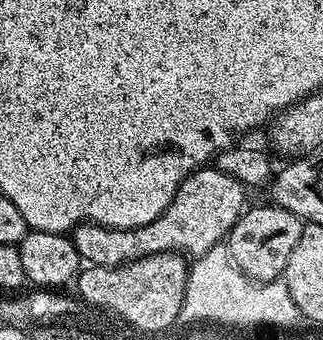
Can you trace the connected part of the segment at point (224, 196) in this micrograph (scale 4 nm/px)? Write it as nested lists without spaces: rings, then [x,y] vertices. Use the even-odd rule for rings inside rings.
[[[215,165],[199,167],[186,177],[186,181],[182,181],[178,193],[174,193],[174,201],[166,205],[162,217],[154,217],[150,225],[114,229],[97,223],[77,223],[70,232],[70,238],[81,260],[93,267],[120,267],[123,263],[133,263],[142,257],[167,251],[175,251],[185,257],[199,257],[227,240],[232,227],[246,210],[244,194],[244,184],[222,173]]]

